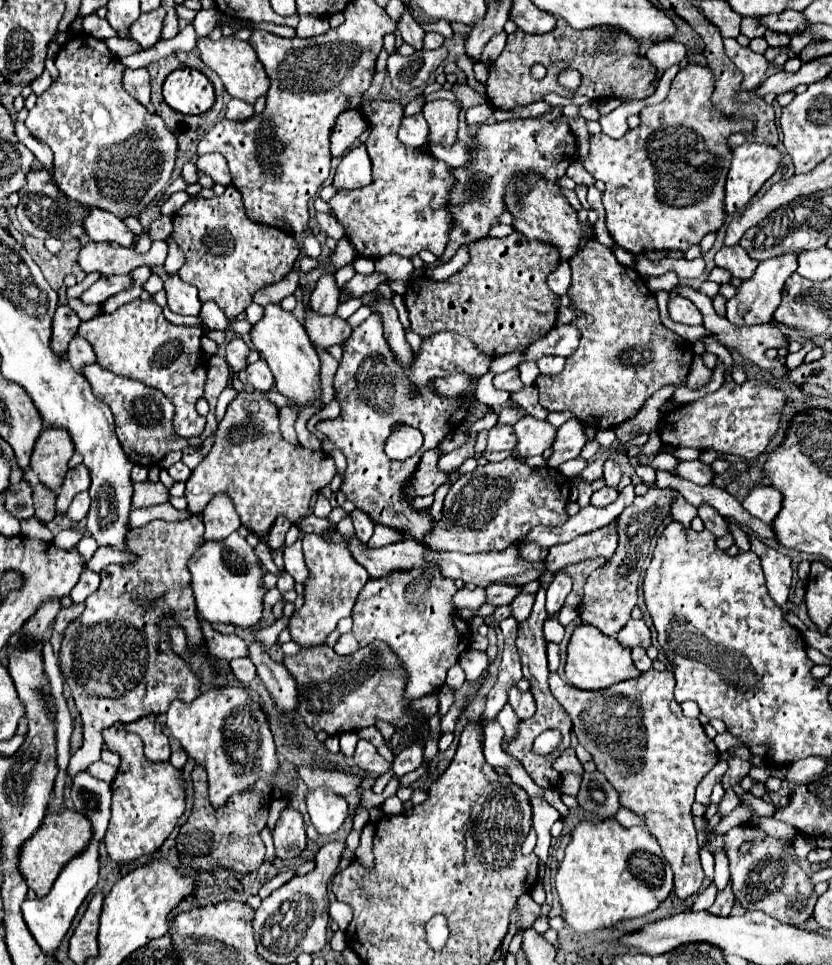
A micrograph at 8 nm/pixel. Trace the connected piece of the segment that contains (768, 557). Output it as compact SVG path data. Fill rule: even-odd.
M750 536L750 544L752 544L752 552L756 552L762 560L766 586L768 586L772 600L782 608L788 602L788 594L790 594L792 560L786 554L766 546L764 542L760 542L754 536Z

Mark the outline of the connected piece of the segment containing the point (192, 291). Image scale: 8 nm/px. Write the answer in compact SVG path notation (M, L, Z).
M164 266L152 268L154 274L158 274L164 280L164 290L168 296L168 308L182 316L198 316L202 308L202 300L198 298L198 292L192 284L182 282L176 274L168 276Z

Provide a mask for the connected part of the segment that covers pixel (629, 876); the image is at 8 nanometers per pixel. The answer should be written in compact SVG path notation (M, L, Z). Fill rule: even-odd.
M616 820L578 822L556 872L562 918L576 932L594 932L620 920L654 912L672 892L672 870L658 840L644 826L624 828Z

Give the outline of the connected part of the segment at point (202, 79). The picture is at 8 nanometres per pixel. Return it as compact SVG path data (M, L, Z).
M180 68L168 74L162 94L166 104L182 114L202 114L214 104L212 82L194 68Z

